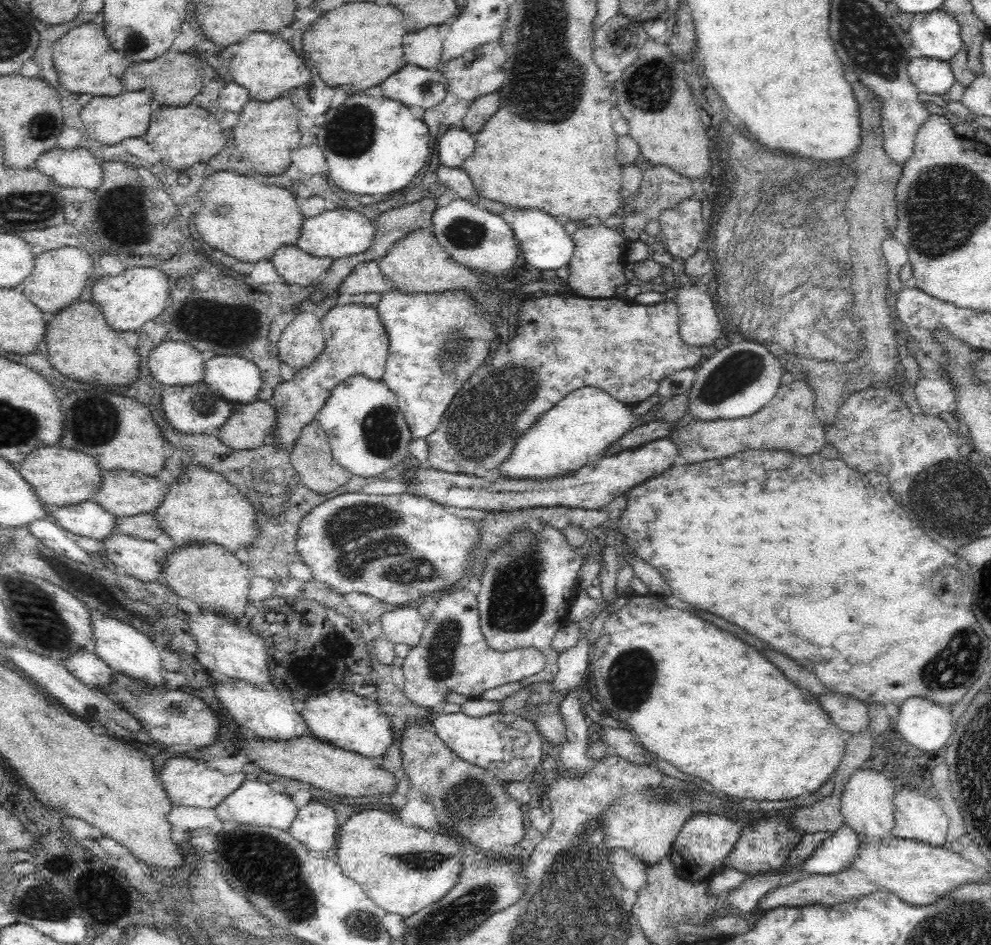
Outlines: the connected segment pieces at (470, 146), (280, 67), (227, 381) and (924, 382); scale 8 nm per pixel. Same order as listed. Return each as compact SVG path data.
M450 126L446 133L438 138L439 162L450 168L461 167L475 149L476 138L464 128Z
M252 32L242 44L238 54L230 60L232 80L249 92L254 100L274 100L298 86L304 86L310 80L310 70L304 66L302 58L290 48L290 44L282 42L278 36L268 32Z
M216 356L205 362L205 383L232 404L250 404L263 383L256 364L241 356Z
M918 379L915 398L915 409L924 415L938 417L942 412L954 413L958 410L952 385L946 379Z

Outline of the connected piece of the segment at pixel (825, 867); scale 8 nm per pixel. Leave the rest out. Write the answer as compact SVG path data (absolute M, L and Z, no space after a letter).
M844 823L832 836L824 838L820 846L802 864L804 873L833 875L844 872L857 855L860 841L858 834Z

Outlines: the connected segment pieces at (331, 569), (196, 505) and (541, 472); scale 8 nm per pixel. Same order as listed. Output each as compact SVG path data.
M340 494L318 504L302 519L298 529L298 552L316 580L344 595L358 593L398 607L429 600L432 592L452 590L472 572L472 556L482 535L481 522L448 514L440 504L414 494Z
M188 467L178 484L169 487L170 492L166 495L166 500L162 502L162 508L158 508L158 512L155 512L154 515L159 520L163 532L174 540L176 546L192 548L192 546L203 544L216 544L236 554L241 549L250 550L258 542L261 528L257 523L256 510L247 500L247 496L242 495L227 480L226 477L211 472L206 467Z
M582 387L572 391L568 396L553 404L552 408L542 412L542 416L538 416L534 424L530 424L530 428L526 428L516 438L512 452L495 469L496 480L500 480L500 477L503 480L556 480L558 477L580 472L580 469L585 467L596 454L610 449L610 446L620 440L628 432L635 418L632 406L612 398L601 388Z

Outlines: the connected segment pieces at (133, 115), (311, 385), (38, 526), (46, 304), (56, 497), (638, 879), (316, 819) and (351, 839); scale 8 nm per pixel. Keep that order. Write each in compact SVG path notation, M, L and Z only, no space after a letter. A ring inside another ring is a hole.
M128 92L120 96L95 96L79 112L86 129L85 137L99 144L114 146L128 138L142 138L146 135L153 106L152 97L146 92Z
M337 304L320 319L325 334L322 354L310 366L296 372L292 380L279 384L270 398L278 417L273 430L273 443L276 445L295 442L301 430L317 418L330 393L344 380L364 375L370 380L380 381L385 373L388 337L375 308L361 304Z
M52 519L34 521L29 530L32 535L47 548L54 549L57 553L66 557L86 563L92 562L92 557L77 544L76 537L71 536Z
M62 247L53 251L44 251L40 256L35 256L34 270L24 280L21 290L30 302L33 302L50 318L66 307L81 301L80 296L88 286L93 266L94 260L78 247Z
M60 445L33 450L21 463L13 464L24 480L38 493L38 499L49 509L66 508L94 500L102 488L102 470L94 457Z
M616 850L610 853L609 859L615 875L624 884L626 890L638 892L647 884L647 865L634 855Z
M309 802L297 810L288 833L308 850L324 852L336 842L337 817L332 808Z
M368 810L350 816L338 832L340 842L335 856L338 858L338 866L342 869L342 873L356 881L366 896L380 909L406 917L432 904L434 900L440 900L456 884L463 852L460 849L461 841L456 836L406 826L395 815L394 812Z

